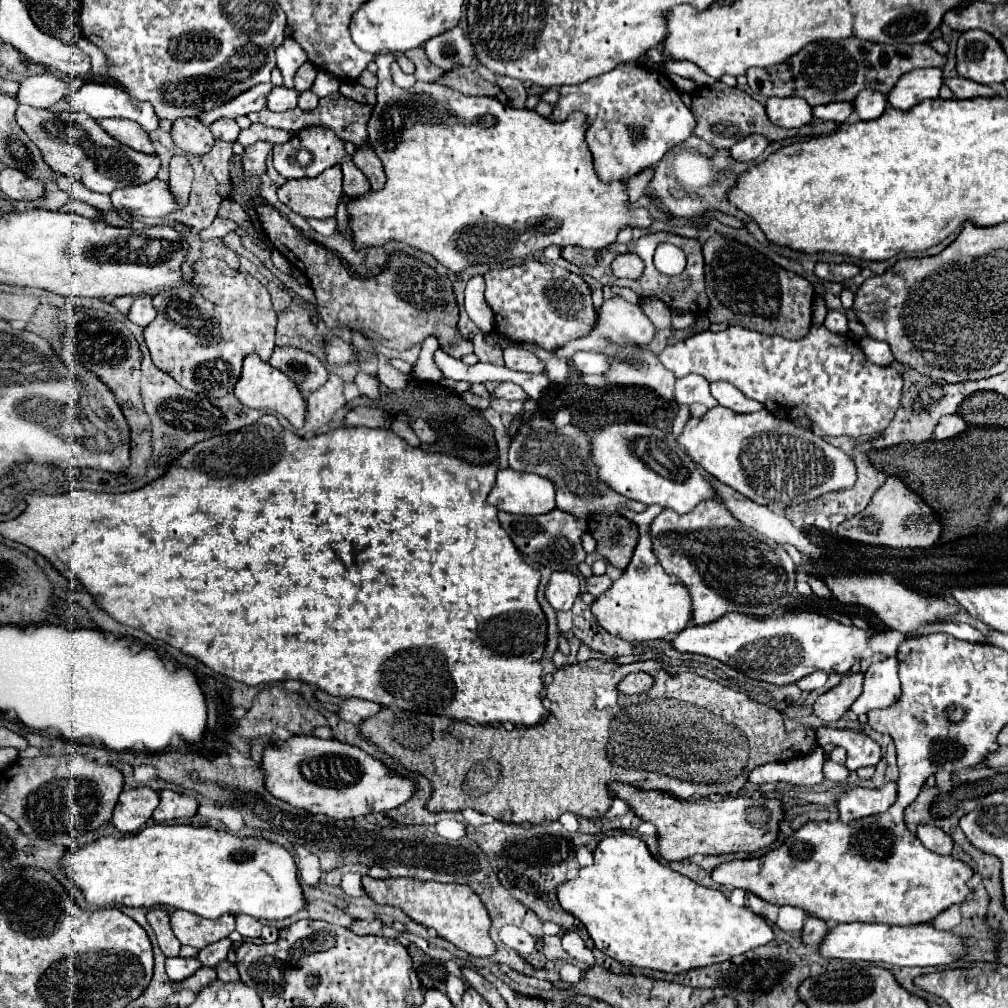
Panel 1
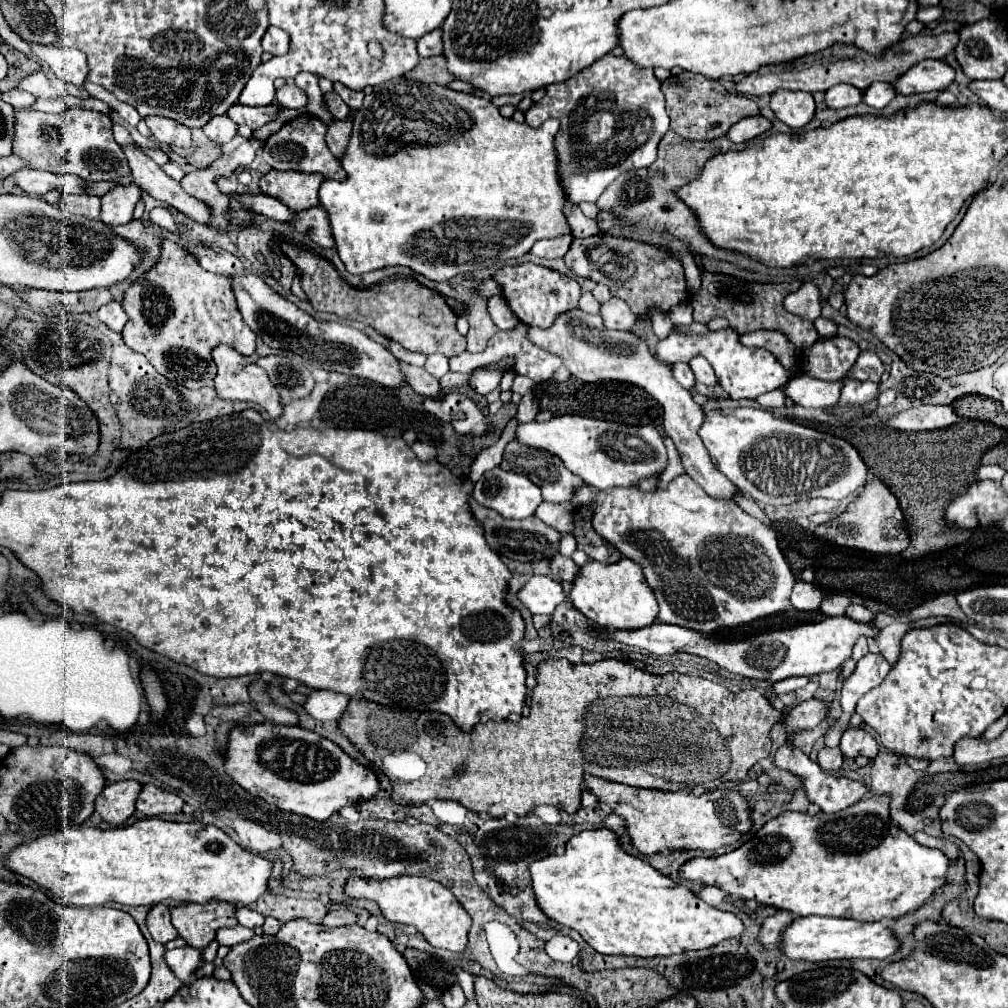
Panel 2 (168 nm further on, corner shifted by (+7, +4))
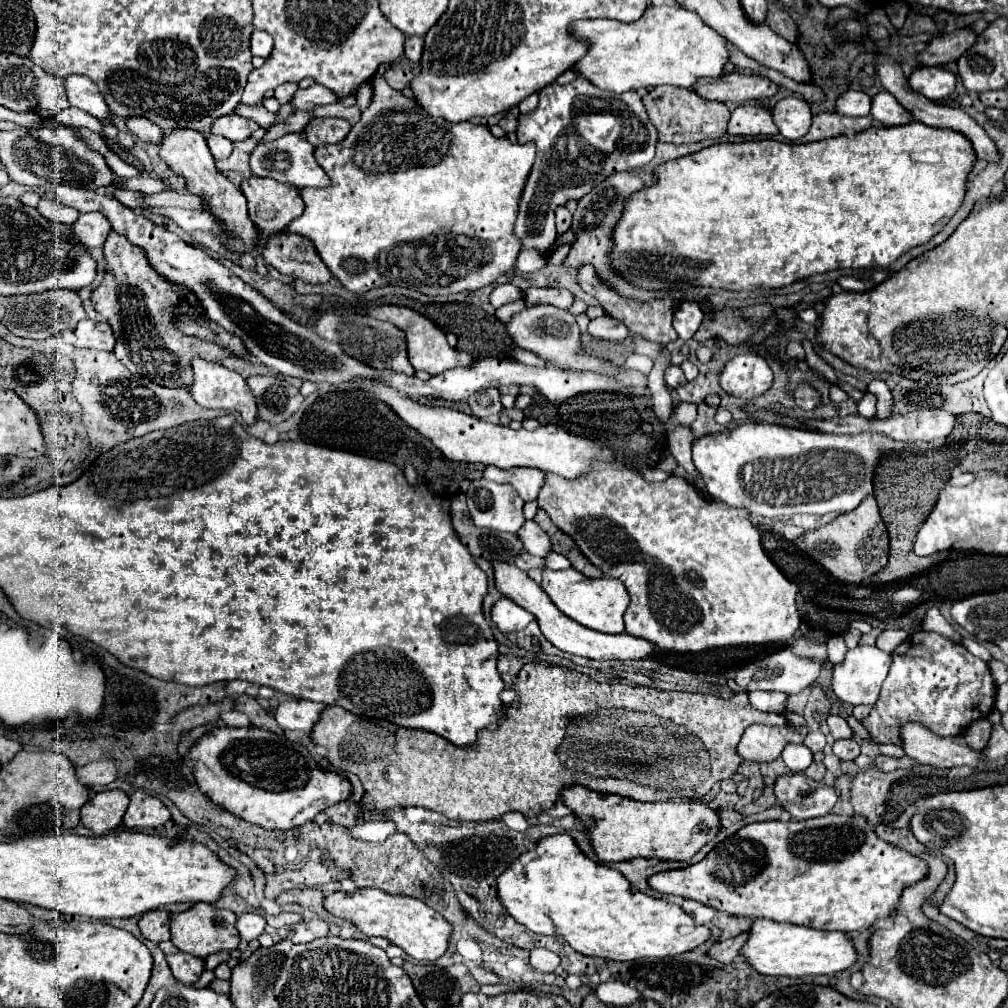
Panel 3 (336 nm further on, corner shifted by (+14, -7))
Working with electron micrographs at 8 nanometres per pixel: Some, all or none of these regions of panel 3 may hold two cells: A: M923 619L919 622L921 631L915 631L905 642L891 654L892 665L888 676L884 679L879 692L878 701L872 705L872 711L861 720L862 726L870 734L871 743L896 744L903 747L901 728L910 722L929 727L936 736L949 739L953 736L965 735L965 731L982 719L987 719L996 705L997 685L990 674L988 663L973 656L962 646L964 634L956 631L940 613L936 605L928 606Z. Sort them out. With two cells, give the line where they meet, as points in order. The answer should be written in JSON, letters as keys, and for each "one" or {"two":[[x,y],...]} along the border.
{"A":{"two":[[922,630],[934,631],[960,643]]}}

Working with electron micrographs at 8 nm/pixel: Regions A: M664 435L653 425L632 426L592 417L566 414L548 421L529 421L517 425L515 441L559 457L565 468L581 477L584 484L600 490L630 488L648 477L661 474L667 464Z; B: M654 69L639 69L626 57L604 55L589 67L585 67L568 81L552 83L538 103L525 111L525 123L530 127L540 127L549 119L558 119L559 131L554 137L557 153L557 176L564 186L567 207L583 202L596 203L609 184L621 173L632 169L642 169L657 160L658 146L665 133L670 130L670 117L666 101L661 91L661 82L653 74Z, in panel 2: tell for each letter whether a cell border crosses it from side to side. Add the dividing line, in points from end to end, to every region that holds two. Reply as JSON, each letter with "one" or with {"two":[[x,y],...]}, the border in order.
{"A":"one","B":"one"}

